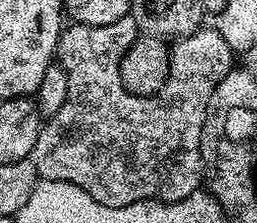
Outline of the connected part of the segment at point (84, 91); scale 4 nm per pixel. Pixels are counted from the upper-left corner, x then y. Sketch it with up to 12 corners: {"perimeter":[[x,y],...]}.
{"perimeter":[[129,16],[70,24],[39,179],[105,206],[203,185],[212,92],[236,65],[213,28],[170,46],[156,94],[129,94]]}

